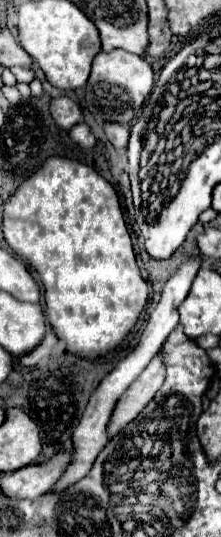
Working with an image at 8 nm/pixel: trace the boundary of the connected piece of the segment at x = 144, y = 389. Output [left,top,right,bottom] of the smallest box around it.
[108,350,166,436]

